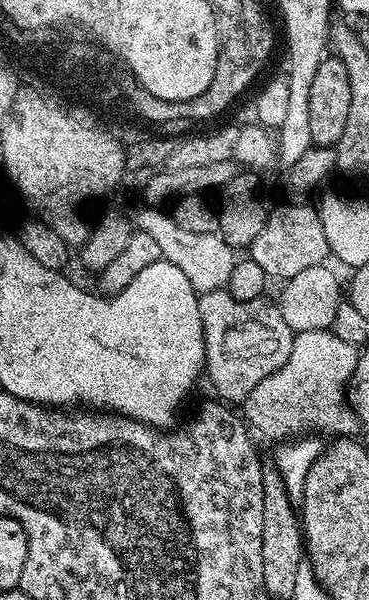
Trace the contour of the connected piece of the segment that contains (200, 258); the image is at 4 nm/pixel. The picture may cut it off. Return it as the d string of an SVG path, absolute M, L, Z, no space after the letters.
M141 206L134 211L133 226L154 238L162 258L176 265L176 269L182 270L184 277L192 281L195 291L201 293L225 288L228 277L232 277L232 265L236 258L235 248L230 247L229 243L214 231L192 233L192 229L183 229L180 225L176 225L173 214L166 212L165 215L161 211L163 209L161 206Z

